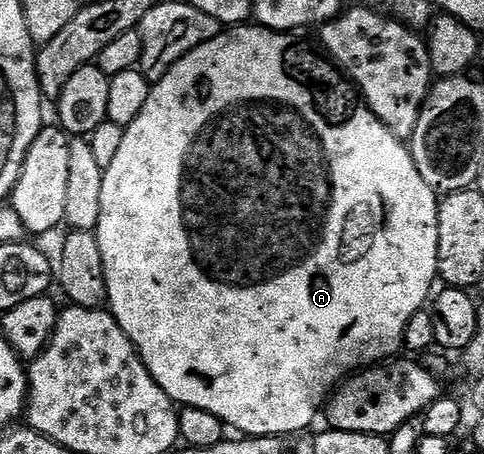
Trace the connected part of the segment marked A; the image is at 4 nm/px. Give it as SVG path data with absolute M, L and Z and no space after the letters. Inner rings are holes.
M243 26L243 27L241 27L241 28L232 28L232 29L229 29L229 30L226 30L226 31L223 31L223 32L222 32L222 33L221 33L221 34L219 34L219 35L218 35L218 36L217 36L217 37L216 37L216 38L212 38L212 39L211 39L211 40L209 40L209 41L208 41L208 42L204 42L204 43L203 43L203 44L201 44L201 46L199 46L199 48L197 48L197 49L196 49L196 50L192 50L192 51L191 51L191 52L190 52L190 53L189 53L189 54L188 54L188 55L187 55L187 56L185 56L185 57L184 57L184 58L180 58L180 62L176 62L176 63L175 63L175 64L173 64L173 65L172 65L172 67L170 67L170 69L169 69L169 70L168 70L168 74L164 74L164 78L163 78L163 79L162 79L162 80L159 80L159 81L157 81L157 83L155 83L155 84L154 84L154 85L153 85L153 87L151 87L151 89L150 89L150 97L149 97L149 98L148 98L148 102L144 102L144 110L140 110L140 114L139 114L139 115L138 115L138 117L136 117L136 118L135 118L135 120L133 120L133 122L132 122L132 123L131 123L131 124L128 124L128 125L125 125L125 129L126 129L126 133L125 133L125 134L124 134L124 143L123 143L123 144L122 144L122 145L120 145L120 150L119 150L119 151L118 151L118 153L117 153L117 154L116 154L116 159L114 159L114 161L113 161L113 162L112 162L112 166L108 166L108 167L107 167L107 168L105 168L105 169L104 169L104 171L103 171L103 174L102 174L102 177L103 177L103 178L104 178L104 190L100 190L100 222L99 222L99 223L98 223L98 227L97 227L97 229L96 229L96 235L97 235L97 237L98 237L98 241L99 241L99 242L100 242L100 254L101 254L101 255L102 255L102 257L103 257L103 258L104 258L104 278L105 278L105 279L106 279L106 285L107 285L107 286L108 286L108 294L107 294L107 295L106 295L106 299L107 299L107 301L108 301L108 311L109 311L109 313L110 313L110 315L112 315L112 316L114 316L114 317L115 317L115 318L116 318L116 322L117 322L117 323L118 323L118 325L119 325L119 326L120 326L120 330L124 330L124 334L128 334L128 338L129 338L129 339L130 339L130 340L131 340L131 342L132 342L132 343L134 343L134 349L135 349L135 350L136 350L136 351L138 351L138 353L139 353L139 354L140 354L140 358L141 358L141 359L142 359L142 361L143 361L143 362L144 362L144 366L145 366L145 367L146 367L146 368L147 368L147 369L148 369L148 371L150 371L150 373L151 373L151 374L152 374L152 378L153 378L153 379L154 379L154 380L155 380L155 381L156 381L156 383L158 383L158 385L159 385L159 386L161 386L161 387L162 387L162 389L163 389L163 390L165 390L165 391L166 391L166 392L167 392L167 393L168 393L168 394L169 394L169 395L170 395L170 399L171 399L171 400L173 400L173 401L174 401L174 403L175 403L175 405L178 405L178 406L185 406L185 407L187 407L187 408L199 408L199 409L200 409L200 410L208 410L208 414L216 414L216 418L220 418L220 419L221 419L221 420L222 420L222 422L223 422L223 424L225 424L225 425L227 425L227 426L229 426L229 427L230 427L230 428L231 428L231 429L233 429L233 431L234 431L234 428L235 428L235 430L236 430L236 431L238 431L238 432L235 432L235 433L238 433L238 434L241 434L241 435L242 435L242 436L281 436L281 437L283 437L283 438L290 438L290 435L292 435L292 434L293 434L293 432L302 432L302 431L304 431L304 430L305 430L305 428L306 428L306 427L308 427L308 426L309 426L309 424L310 424L310 423L312 423L312 422L313 422L313 420L314 420L314 419L316 419L316 418L317 418L317 416L318 416L318 419L319 419L319 416L320 416L320 413L321 413L321 412L322 412L322 411L323 411L323 408L324 408L324 405L325 405L325 404L326 404L326 403L327 403L327 400L328 400L328 397L329 397L329 396L330 396L330 395L331 395L331 393L333 393L333 392L334 392L334 391L335 391L335 389L337 389L337 387L338 387L338 385L339 385L339 384L341 384L341 383L342 383L342 381L343 381L343 380L345 380L345 379L347 379L347 377L349 377L349 376L350 376L350 375L351 375L351 374L353 374L353 373L355 373L355 372L357 372L357 371L359 371L359 370L361 370L361 369L364 369L364 368L368 368L368 367L371 367L371 366L373 366L373 365L376 365L376 364L380 364L380 363L383 363L383 362L386 362L386 361L389 361L389 360L390 360L390 359L391 359L391 358L394 358L394 357L397 357L397 356L398 356L398 355L399 355L399 353L401 353L401 352L398 352L398 351L400 351L400 350L401 350L401 351L403 351L403 348L404 348L404 337L405 337L405 335L406 335L406 327L407 327L407 326L408 326L408 322L409 322L409 321L410 321L410 319L411 319L411 318L412 318L412 317L414 317L414 316L415 316L415 314L417 314L417 313L418 313L418 312L420 312L420 311L423 311L423 309L425 309L425 308L426 308L426 307L427 307L427 304L428 304L428 301L429 301L429 300L430 300L430 299L431 299L431 296L432 296L432 293L433 293L433 292L434 292L434 291L435 291L435 288L434 288L434 280L435 280L435 284L436 284L436 281L437 281L437 280L438 280L438 279L439 279L439 275L438 275L438 206L439 206L439 203L440 203L440 196L439 196L439 193L437 193L437 192L435 192L435 190L434 190L434 188L433 188L433 187L432 187L432 186L428 186L428 182L424 182L424 178L420 178L420 170L419 170L419 169L418 169L418 167L417 167L417 166L416 166L416 162L415 162L415 161L414 161L414 160L413 160L413 158L412 158L412 157L410 157L410 150L409 150L409 147L407 147L407 145L406 145L406 144L405 144L405 143L403 143L403 141L401 141L401 140L399 140L399 138L398 138L398 136L397 136L397 135L396 135L396 134L392 134L392 130L388 130L388 126L384 126L384 122L380 122L380 118L376 118L376 114L375 114L375 113L374 113L374 112L373 112L373 111L372 111L372 109L370 109L370 108L369 108L369 107L368 107L368 105L366 105L366 102L365 102L365 100L363 100L363 99L362 99L362 97L361 97L361 95L360 95L360 93L359 93L359 91L358 91L358 89L357 89L357 87L355 87L355 85L354 85L354 84L353 84L353 83L351 83L351 81L350 81L350 80L349 80L349 79L347 79L347 77L346 77L346 76L345 76L345 75L343 75L343 73L342 73L342 72L341 72L341 71L340 71L340 69L339 69L339 67L338 67L338 65L337 65L337 64L335 64L335 63L333 63L333 62L331 62L331 61L330 61L330 60L329 60L329 59L327 59L327 57L326 57L326 56L325 56L325 55L323 55L323 53L322 53L322 52L321 52L321 51L318 51L318 52L319 52L319 53L318 53L318 52L313 52L313 50L312 50L312 49L310 49L310 48L305 48L305 46L304 46L304 45L302 45L302 44L301 44L301 42L300 42L300 41L298 41L298 40L294 40L294 39L298 39L298 38L295 38L295 37L294 37L294 36L293 36L293 35L290 35L290 34L287 34L287 33L285 33L285 32L273 32L273 30L272 30L272 29L270 29L270 28L264 28L264 27L261 27L261 26Z

